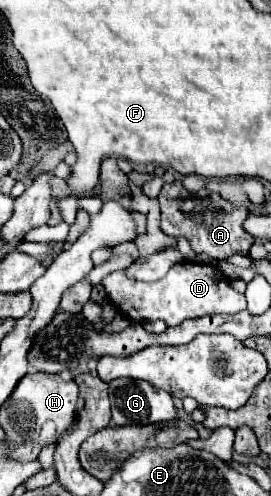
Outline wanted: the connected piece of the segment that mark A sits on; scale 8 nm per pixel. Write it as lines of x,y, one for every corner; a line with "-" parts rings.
177,180
173,184
165,184
159,194
161,206
161,230
167,236
185,236
195,252
205,252
213,260
223,260
233,254
249,256
249,248
253,244
253,236
243,230
243,220
247,218
245,208
231,206
217,190
205,188
203,194
189,194
185,186

